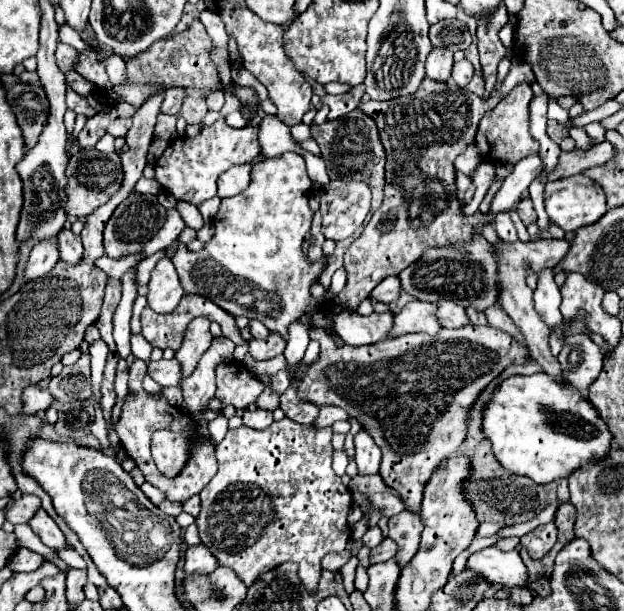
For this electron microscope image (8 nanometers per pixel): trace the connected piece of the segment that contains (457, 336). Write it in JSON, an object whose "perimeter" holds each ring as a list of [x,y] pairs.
{"perimeter":[[[321,309],[317,313],[307,313],[301,321],[309,323],[311,337],[321,343],[321,359],[309,367],[299,385],[299,395],[315,405],[335,405],[345,409],[353,419],[357,419],[367,433],[375,439],[375,443],[383,451],[381,461],[381,477],[393,487],[405,507],[413,513],[421,509],[421,497],[427,479],[435,471],[435,467],[451,455],[457,455],[465,437],[469,411],[475,405],[481,391],[497,379],[509,365],[525,365],[531,359],[529,347],[515,341],[511,335],[493,329],[493,327],[473,327],[465,325],[459,329],[441,329],[437,335],[413,333],[401,335],[395,339],[379,341],[363,347],[335,347],[331,329],[331,311]]]}

